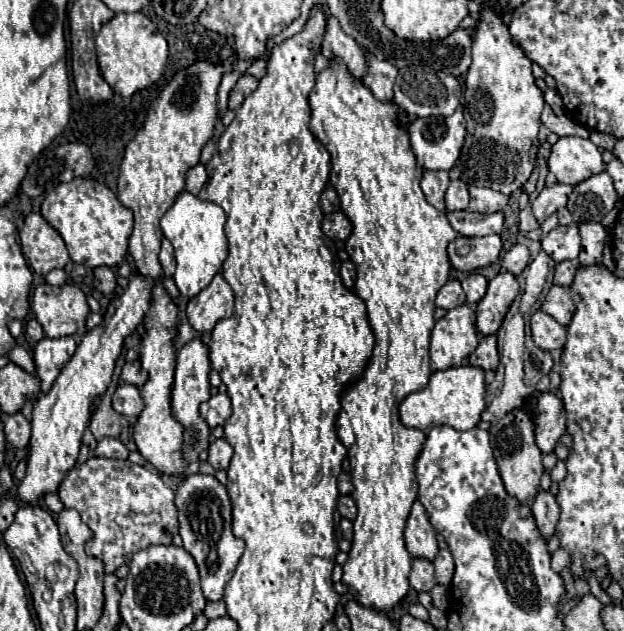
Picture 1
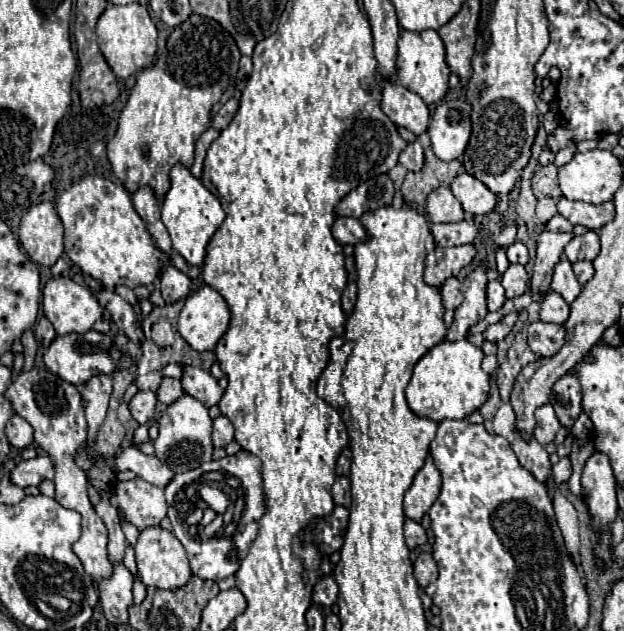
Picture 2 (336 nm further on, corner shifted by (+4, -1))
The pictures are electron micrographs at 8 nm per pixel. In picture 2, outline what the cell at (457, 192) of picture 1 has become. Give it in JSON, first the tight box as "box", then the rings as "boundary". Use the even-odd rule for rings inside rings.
{"box":[427,186,463,222],"boundary":[[[449,186],[435,188],[427,198],[427,216],[435,222],[459,222],[463,220],[463,206],[453,196]]]}

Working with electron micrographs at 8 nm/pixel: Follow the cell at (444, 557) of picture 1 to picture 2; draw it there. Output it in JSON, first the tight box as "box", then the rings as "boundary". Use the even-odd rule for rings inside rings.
{"box":[413,552,439,588],"boundary":[[[421,552],[413,564],[413,574],[415,574],[415,580],[421,588],[425,588],[427,584],[435,582],[437,576],[439,576],[439,566],[437,562],[433,560],[433,556],[429,552]]]}

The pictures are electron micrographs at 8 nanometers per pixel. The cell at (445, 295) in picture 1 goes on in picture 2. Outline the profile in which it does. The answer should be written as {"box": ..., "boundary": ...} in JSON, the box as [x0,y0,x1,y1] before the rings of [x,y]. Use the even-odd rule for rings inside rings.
{"box":[439,278,463,310],"boundary":[[[449,278],[439,290],[443,296],[443,306],[447,310],[455,310],[463,302],[463,284],[457,278]]]}

